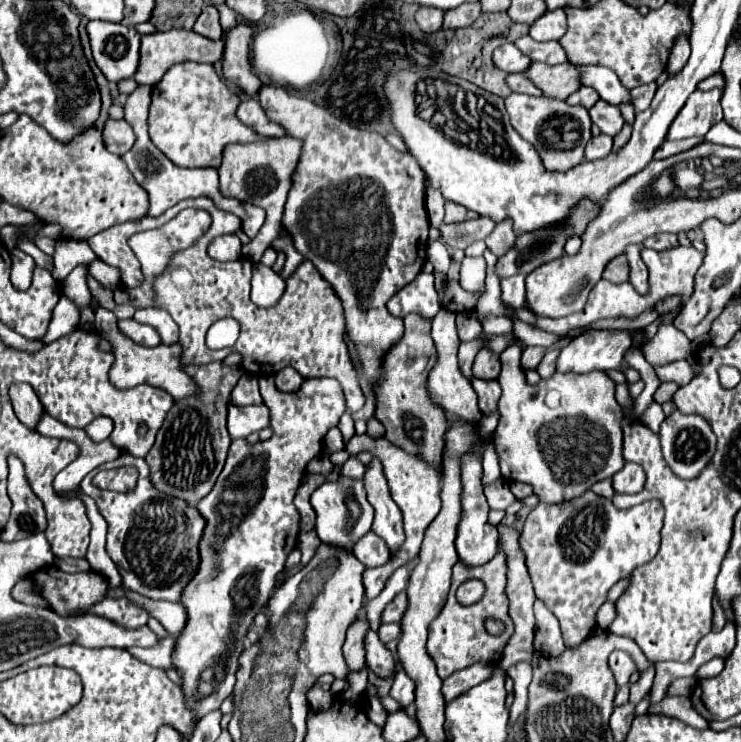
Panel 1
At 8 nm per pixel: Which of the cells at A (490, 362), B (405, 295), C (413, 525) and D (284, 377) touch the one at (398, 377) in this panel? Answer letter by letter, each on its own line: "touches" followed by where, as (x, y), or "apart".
A: apart
B: touches (419, 315)
C: touches (411, 453)
D: apart

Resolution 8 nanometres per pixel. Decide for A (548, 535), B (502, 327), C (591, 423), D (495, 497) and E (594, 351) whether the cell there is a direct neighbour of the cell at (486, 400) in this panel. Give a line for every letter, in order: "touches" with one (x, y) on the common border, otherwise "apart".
A: apart
B: apart
C: touches (501, 393)
D: apart
E: apart

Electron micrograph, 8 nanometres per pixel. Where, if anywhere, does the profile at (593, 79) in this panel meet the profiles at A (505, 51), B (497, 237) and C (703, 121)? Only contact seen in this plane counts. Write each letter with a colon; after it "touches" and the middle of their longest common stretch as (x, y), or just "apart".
A: apart
B: apart
C: apart

